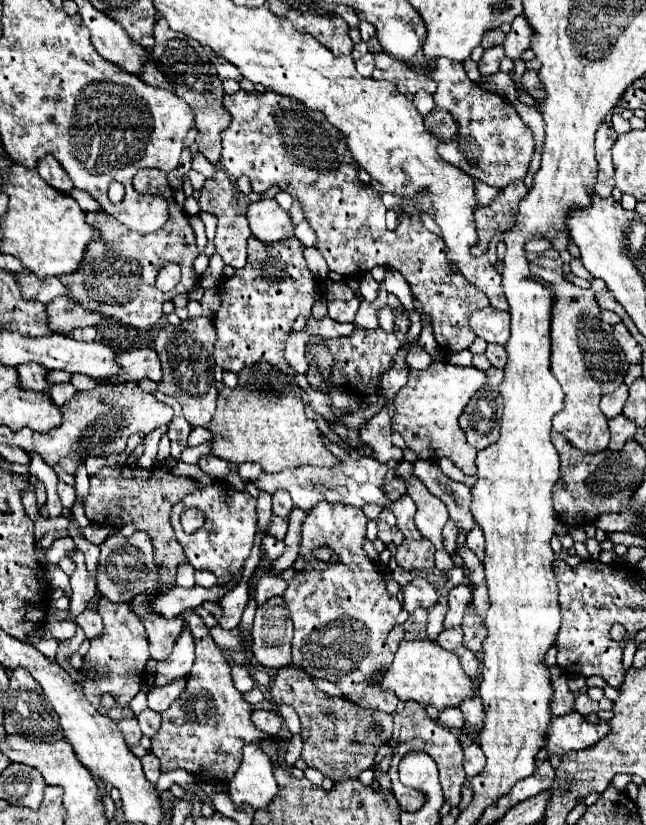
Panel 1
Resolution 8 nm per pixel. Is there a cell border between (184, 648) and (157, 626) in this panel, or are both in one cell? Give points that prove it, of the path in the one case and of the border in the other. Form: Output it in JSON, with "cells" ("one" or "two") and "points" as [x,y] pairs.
{"cells":"two","points":[[158,661],[170,657],[174,644],[185,625]]}

